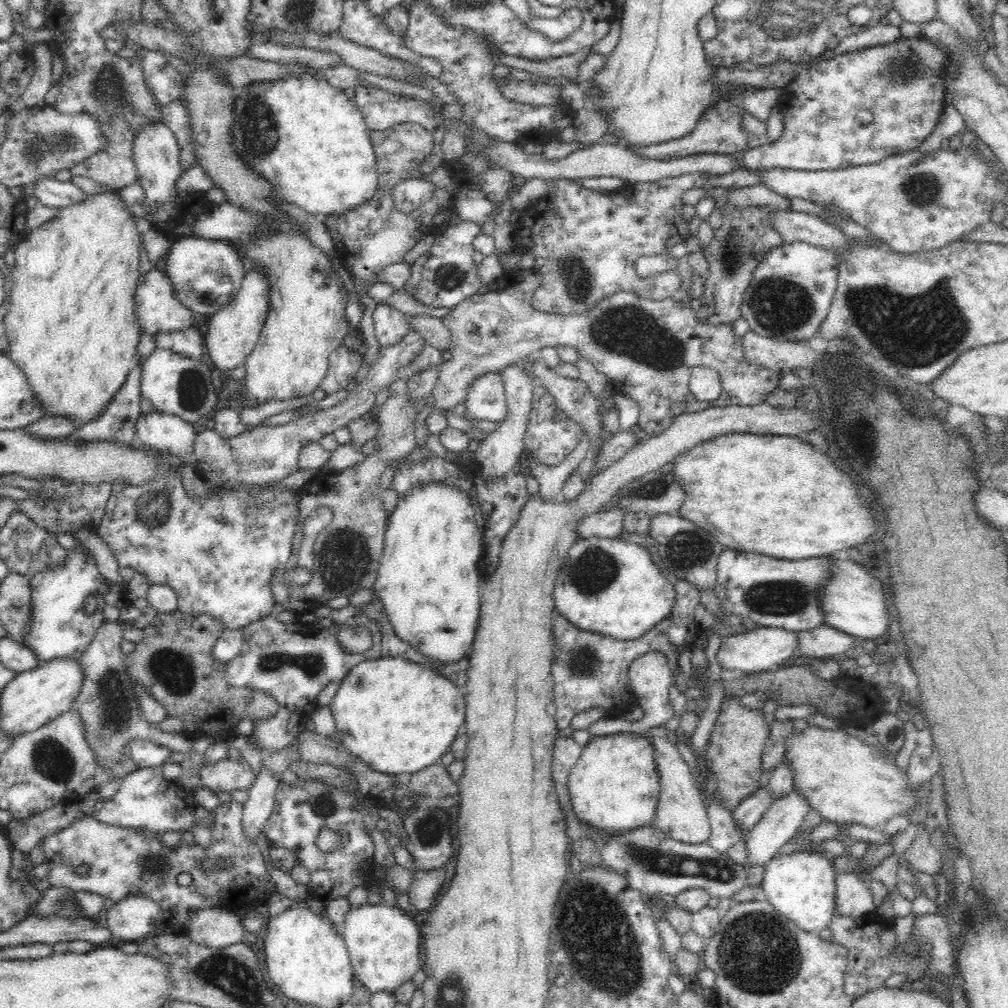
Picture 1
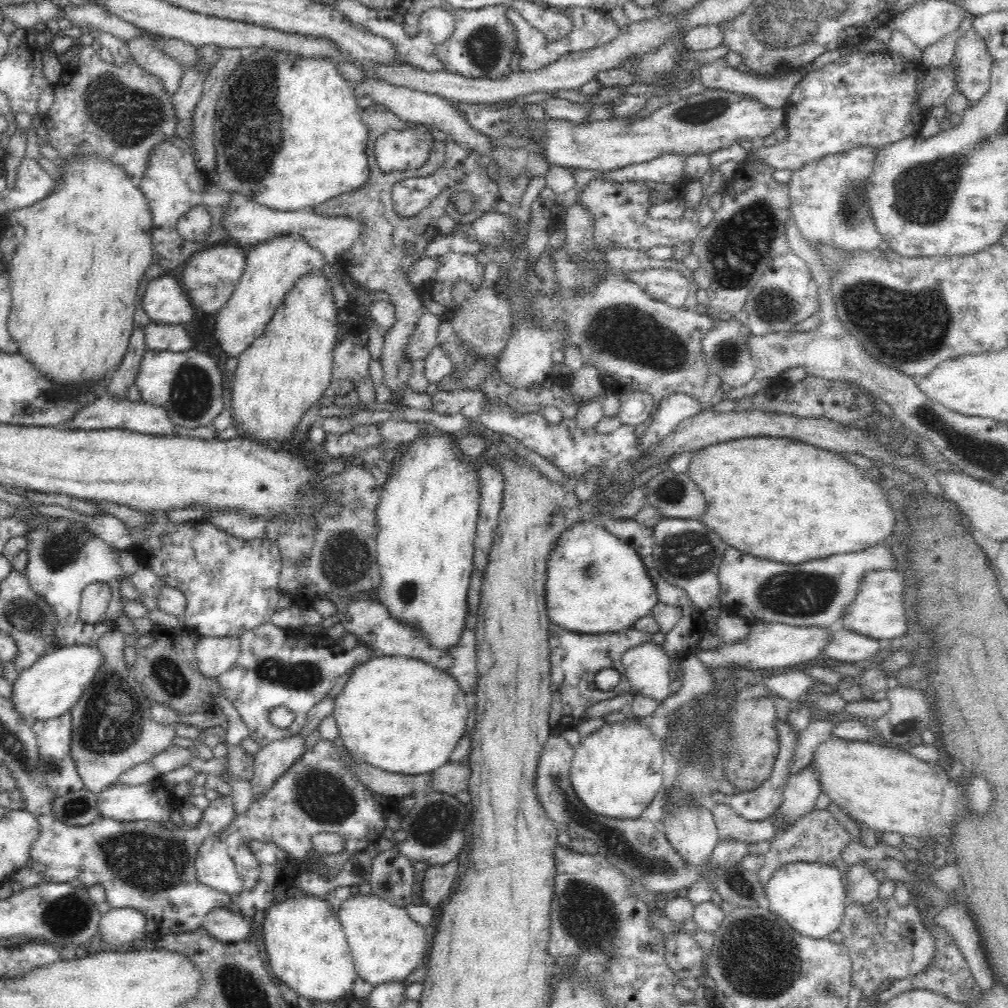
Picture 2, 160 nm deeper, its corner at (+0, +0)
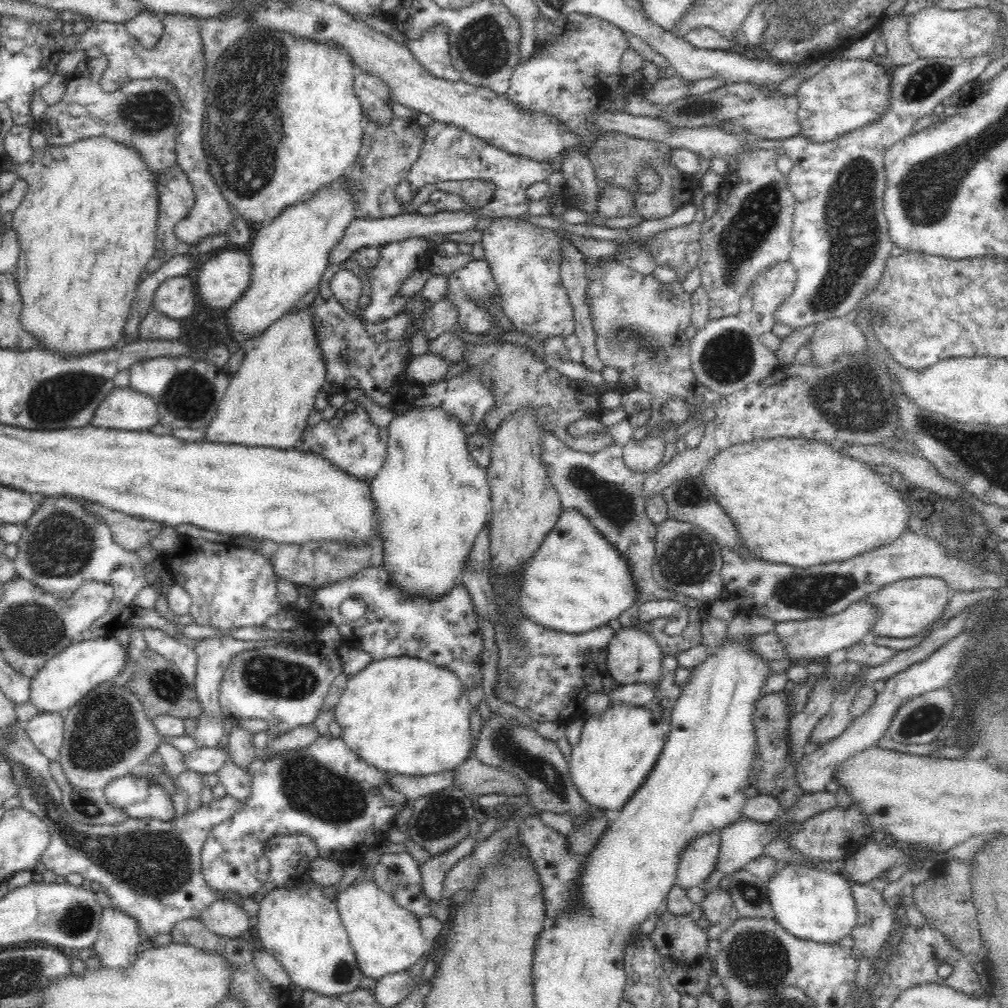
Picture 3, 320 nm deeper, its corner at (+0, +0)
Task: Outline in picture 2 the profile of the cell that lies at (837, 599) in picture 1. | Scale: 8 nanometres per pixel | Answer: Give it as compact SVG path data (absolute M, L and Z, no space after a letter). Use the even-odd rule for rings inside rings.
M896 570L867 572L866 580L860 584L860 590L852 604L846 608L841 620L842 627L869 638L896 639L907 632L909 619L906 617L904 591L905 574Z

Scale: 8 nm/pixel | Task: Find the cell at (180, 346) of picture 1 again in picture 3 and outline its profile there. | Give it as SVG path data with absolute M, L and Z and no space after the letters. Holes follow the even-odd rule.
M152 308L140 320L138 336L142 340L178 340L180 338L180 322L168 318L159 310Z

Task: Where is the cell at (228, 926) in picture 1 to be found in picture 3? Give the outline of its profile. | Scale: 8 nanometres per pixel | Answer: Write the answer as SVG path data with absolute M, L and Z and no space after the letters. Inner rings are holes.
M214 900L202 911L200 919L208 930L220 936L237 939L240 936L247 936L250 930L249 918L249 914L244 912L239 904L231 900Z

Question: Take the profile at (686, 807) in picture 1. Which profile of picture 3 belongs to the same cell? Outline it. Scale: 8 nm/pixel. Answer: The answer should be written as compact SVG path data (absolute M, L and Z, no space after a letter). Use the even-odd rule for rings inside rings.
M720 831L695 838L681 852L675 885L682 888L700 887L716 872L721 845Z

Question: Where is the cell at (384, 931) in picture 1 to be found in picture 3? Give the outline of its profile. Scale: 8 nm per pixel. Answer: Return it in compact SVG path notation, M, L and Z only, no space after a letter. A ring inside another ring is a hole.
M373 880L354 881L339 891L335 901L364 976L380 980L387 974L408 971L416 960L426 957L429 945L424 941L418 917L398 906Z

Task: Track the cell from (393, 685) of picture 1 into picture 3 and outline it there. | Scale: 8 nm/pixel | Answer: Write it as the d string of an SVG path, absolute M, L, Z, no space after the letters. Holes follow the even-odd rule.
M406 656L384 658L380 661L373 661L364 670L357 672L349 678L347 687L335 706L335 722L340 726L341 737L350 750L354 751L358 758L366 761L366 764L376 767L378 770L388 771L389 773L405 774L408 776L424 776L438 774L444 771L452 771L460 766L467 758L473 756L474 736L470 734L470 714L472 706L468 701L469 689L465 687L458 675L447 668L432 664L418 658L408 658Z

